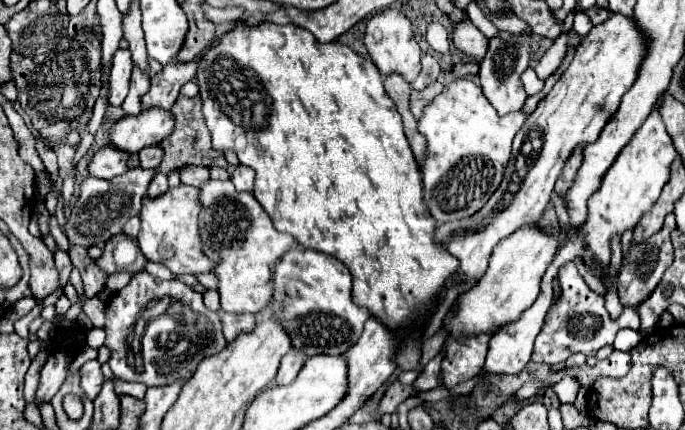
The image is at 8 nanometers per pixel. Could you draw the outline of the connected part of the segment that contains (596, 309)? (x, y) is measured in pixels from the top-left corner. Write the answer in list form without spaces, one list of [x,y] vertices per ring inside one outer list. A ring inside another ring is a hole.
[[[567,262],[559,268],[557,274],[557,282],[559,282],[559,298],[555,300],[555,304],[549,308],[547,318],[545,318],[545,326],[539,332],[537,340],[535,340],[535,348],[533,348],[533,362],[543,362],[543,364],[559,364],[565,362],[571,354],[585,354],[585,356],[595,356],[599,348],[613,344],[615,334],[621,330],[621,320],[611,320],[609,312],[605,310],[603,304],[603,296],[595,294],[585,280],[581,278],[581,274],[577,272],[573,262]]]

